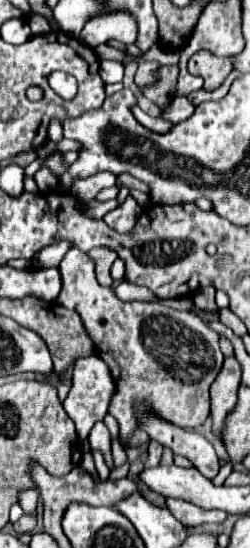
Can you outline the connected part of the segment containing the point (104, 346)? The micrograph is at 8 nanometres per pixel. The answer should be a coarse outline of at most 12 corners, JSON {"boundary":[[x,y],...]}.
{"boundary":[[78,248],[58,302],[80,314],[116,384],[126,448],[136,400],[178,428],[210,412],[218,332],[122,302]]}

